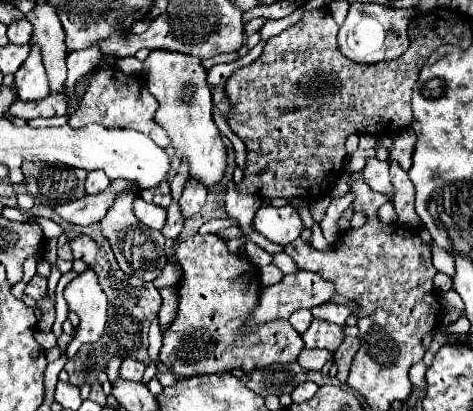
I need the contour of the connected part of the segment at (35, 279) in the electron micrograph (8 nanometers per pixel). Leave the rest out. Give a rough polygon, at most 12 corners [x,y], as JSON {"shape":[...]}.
{"shape":[[35,273],[25,295],[39,301],[47,293],[47,277]]}

